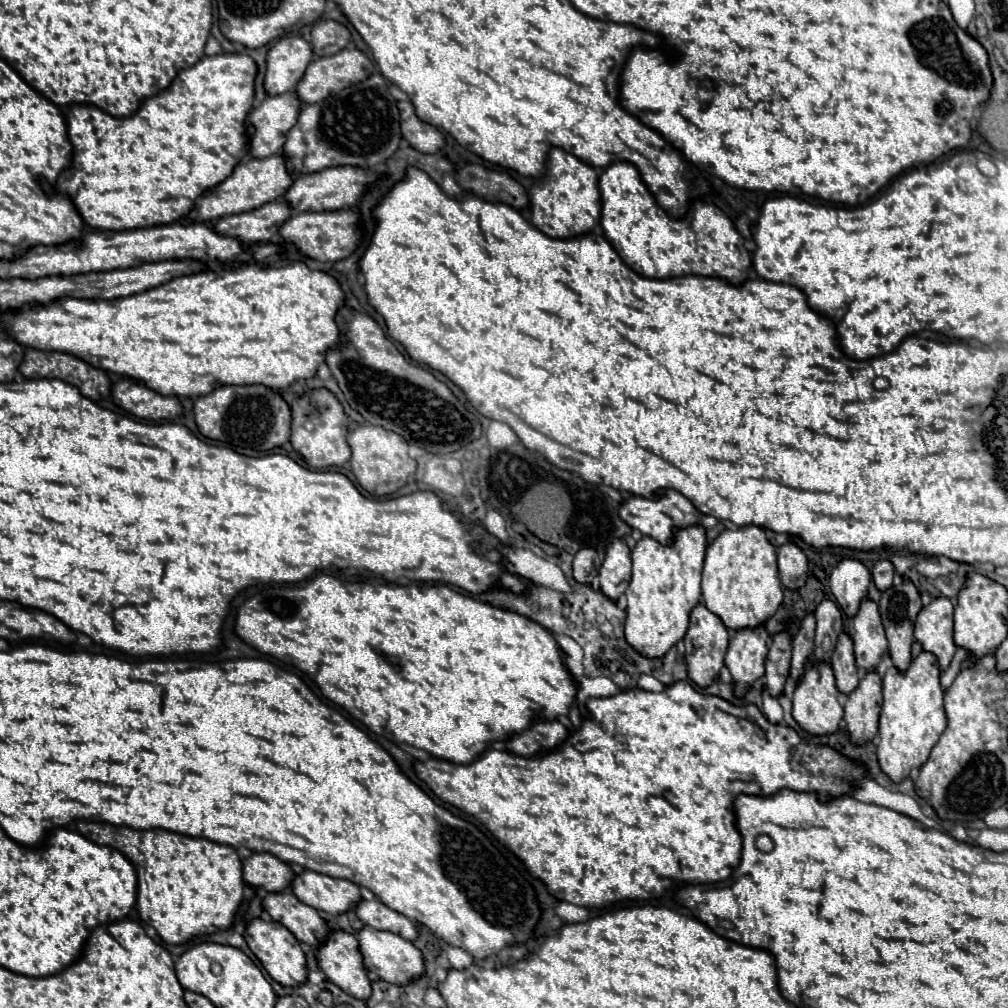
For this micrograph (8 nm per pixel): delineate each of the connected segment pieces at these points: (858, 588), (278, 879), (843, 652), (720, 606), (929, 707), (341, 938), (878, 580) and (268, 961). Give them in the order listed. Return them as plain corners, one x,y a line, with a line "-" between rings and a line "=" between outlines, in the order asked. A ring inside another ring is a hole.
842,559
830,573
830,589
836,597
836,603
848,617
856,615
862,597
868,593
868,585
870,571
858,559
=
254,853
244,859
244,881
252,887
260,887
266,893
280,893
290,887
296,873
288,863
270,853
=
840,633
836,649
832,651
830,657
834,675
836,675
836,687
842,693
850,693
856,689
858,681
860,681
860,671
856,667
856,659
854,659
854,649
852,649
852,639
848,633
=
762,527
724,529
706,549
702,567
702,603
716,613
728,629
744,629
766,623
782,603
782,583
778,577
776,549
766,539
=
922,651
918,657
912,659
910,667
906,671
898,671
896,667
886,669
884,675
884,703
882,703
882,713
880,713
880,737
878,737
878,763
882,771
892,779
892,781
902,781
904,777
910,775
912,767
924,765
928,759
932,747
940,739
940,733
946,729
946,713
944,713
944,691
940,687
940,665
934,653
=
330,931
324,945
318,949
318,965
344,993
366,1001
372,995
372,983
358,947
354,935
346,931
=
886,559
878,561
878,563
874,565
874,569
872,569
872,577
874,577
874,583
876,583
876,587
878,587
880,591
888,589
888,587
892,585
894,565
892,565
890,561
886,561
=
256,919
248,925
246,933
244,933
244,939
248,943
248,947
252,949
252,953
260,959
262,967
268,971
268,975
286,985
286,987
298,987
298,985
304,985
308,979
308,969
306,969
306,955
300,947
300,941
280,923
276,921
264,921
264,919

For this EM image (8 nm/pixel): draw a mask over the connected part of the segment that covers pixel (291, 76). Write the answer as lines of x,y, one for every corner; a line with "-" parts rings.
298,35
282,37
266,55
264,89
268,95
290,93
312,59
312,45

